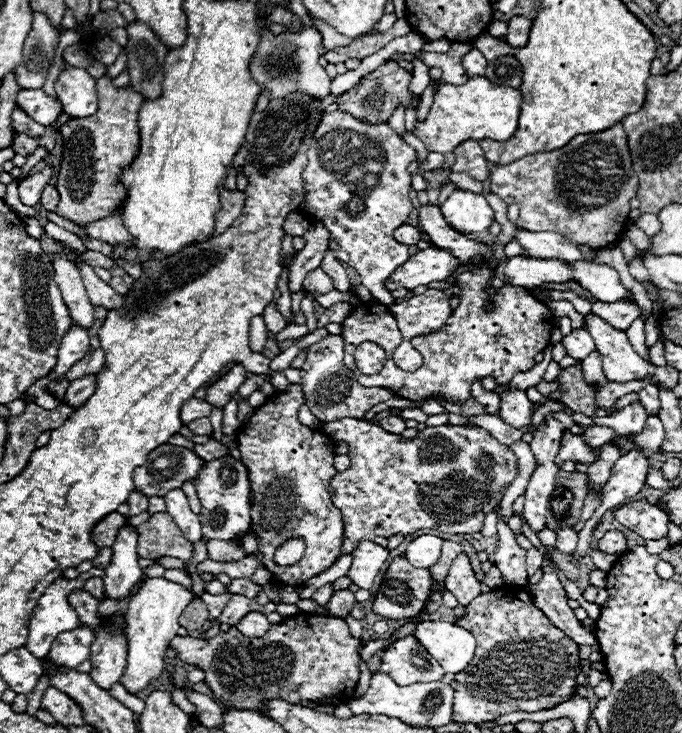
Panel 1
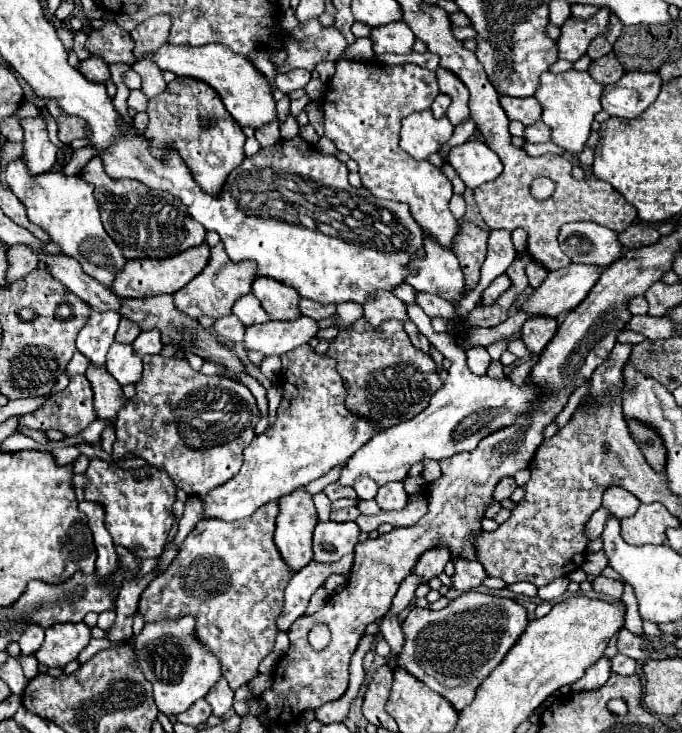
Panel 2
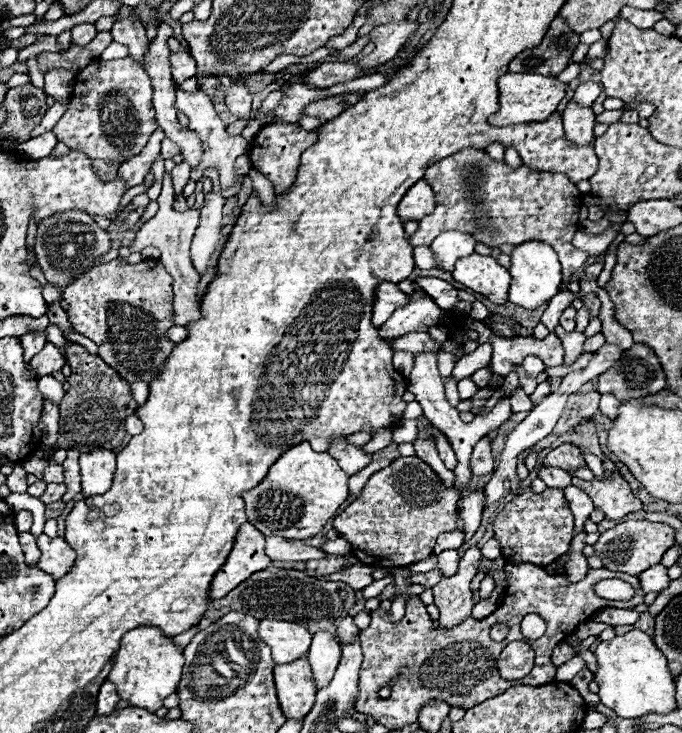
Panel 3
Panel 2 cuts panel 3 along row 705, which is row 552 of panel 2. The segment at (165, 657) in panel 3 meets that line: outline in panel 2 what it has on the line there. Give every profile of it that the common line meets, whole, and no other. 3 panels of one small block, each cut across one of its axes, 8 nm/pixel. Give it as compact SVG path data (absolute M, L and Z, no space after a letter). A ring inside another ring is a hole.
M92 458L86 470L90 482L84 498L100 502L106 510L106 530L114 538L114 544L130 550L138 560L160 558L168 542L170 528L174 524L172 504L176 502L176 486L164 470L144 466L138 470L122 470L100 458Z

